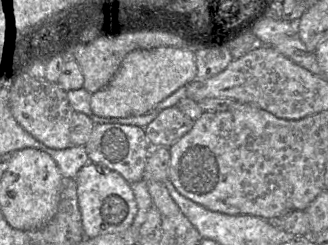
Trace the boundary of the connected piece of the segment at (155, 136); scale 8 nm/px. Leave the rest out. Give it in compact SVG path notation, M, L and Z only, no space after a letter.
M177 106L158 113L157 117L144 129L152 147L170 147L191 130L194 120L185 115Z

